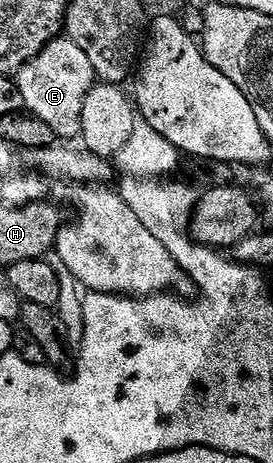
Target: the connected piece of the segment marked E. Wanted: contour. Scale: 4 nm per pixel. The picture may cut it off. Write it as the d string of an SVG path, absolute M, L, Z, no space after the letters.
M67 37L47 43L35 57L16 74L19 92L22 93L25 110L46 122L54 129L57 140L72 141L81 134L83 102L97 82L96 70L90 65L90 57Z

